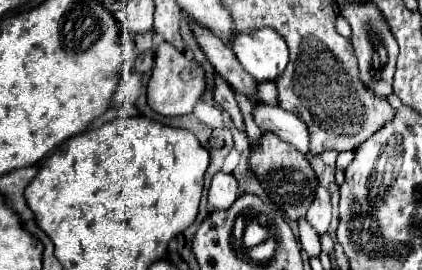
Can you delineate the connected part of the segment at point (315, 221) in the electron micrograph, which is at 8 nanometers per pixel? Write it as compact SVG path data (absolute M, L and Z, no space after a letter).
M319 186L315 192L315 200L305 216L305 220L315 228L315 232L319 236L323 236L329 230L329 222L331 222L331 202L329 202L329 192Z

